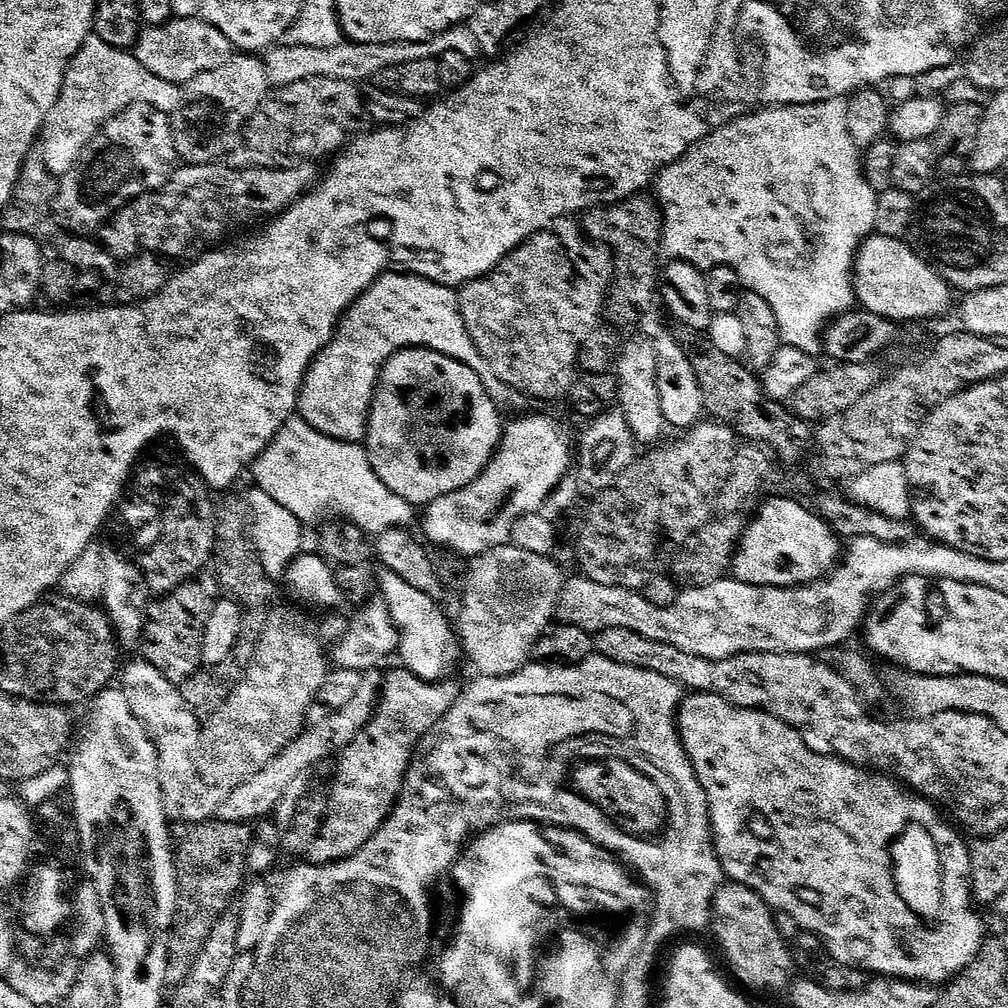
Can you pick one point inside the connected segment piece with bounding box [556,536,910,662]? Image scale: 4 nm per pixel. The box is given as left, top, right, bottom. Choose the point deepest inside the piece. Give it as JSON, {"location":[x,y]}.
{"location":[727,618]}

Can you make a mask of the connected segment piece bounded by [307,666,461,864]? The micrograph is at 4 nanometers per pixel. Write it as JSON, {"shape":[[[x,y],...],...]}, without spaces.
{"shape":[[[400,666],[397,667],[397,672],[392,672],[389,676],[385,675],[382,680],[382,687],[380,689],[379,703],[376,705],[376,713],[372,715],[372,720],[360,731],[354,738],[354,742],[350,742],[344,748],[344,751],[339,753],[338,761],[340,765],[337,766],[336,772],[334,768],[334,775],[330,780],[330,795],[328,798],[328,810],[324,818],[323,824],[320,826],[320,833],[318,838],[314,842],[314,846],[310,846],[308,851],[307,859],[313,864],[333,864],[336,860],[345,860],[347,856],[353,856],[359,848],[364,845],[368,839],[374,835],[380,828],[384,827],[384,821],[388,819],[392,809],[395,807],[396,802],[400,796],[401,788],[404,782],[404,776],[407,774],[408,768],[411,766],[411,762],[414,759],[414,753],[416,747],[420,744],[420,739],[427,737],[431,733],[432,729],[439,722],[439,720],[447,714],[447,711],[454,706],[454,702],[459,698],[461,685],[455,684],[452,678],[445,678],[439,682],[429,682],[418,678],[412,672],[409,672],[407,668]]]}

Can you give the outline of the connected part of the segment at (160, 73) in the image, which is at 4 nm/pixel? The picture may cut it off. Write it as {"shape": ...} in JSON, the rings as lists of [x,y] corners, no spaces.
{"shape":[[[174,18],[171,24],[145,27],[134,47],[138,62],[162,81],[183,86],[207,70],[224,66],[234,54],[232,43],[217,27],[200,19]]]}

